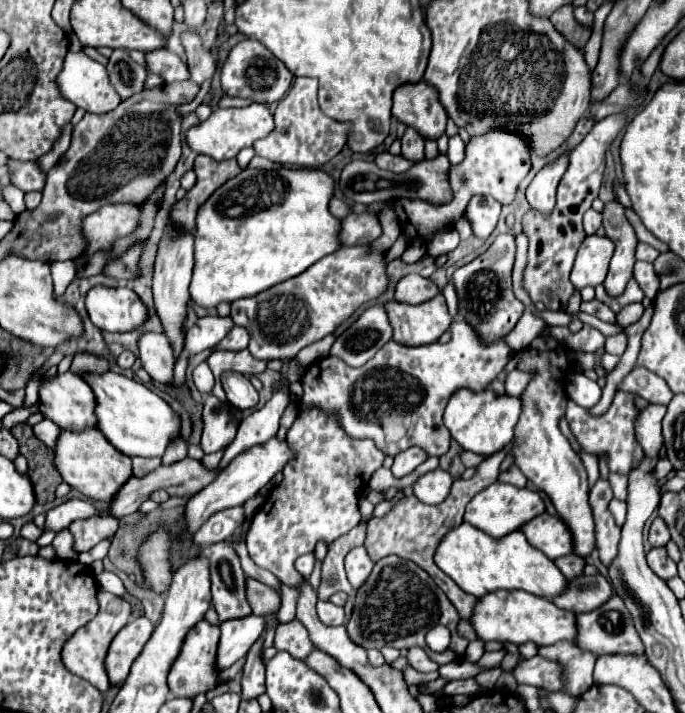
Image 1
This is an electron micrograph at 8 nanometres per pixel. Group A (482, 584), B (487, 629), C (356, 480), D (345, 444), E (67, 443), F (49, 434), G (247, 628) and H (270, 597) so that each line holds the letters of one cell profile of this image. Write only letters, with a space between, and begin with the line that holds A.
A
B
C D
E
F
G
H

